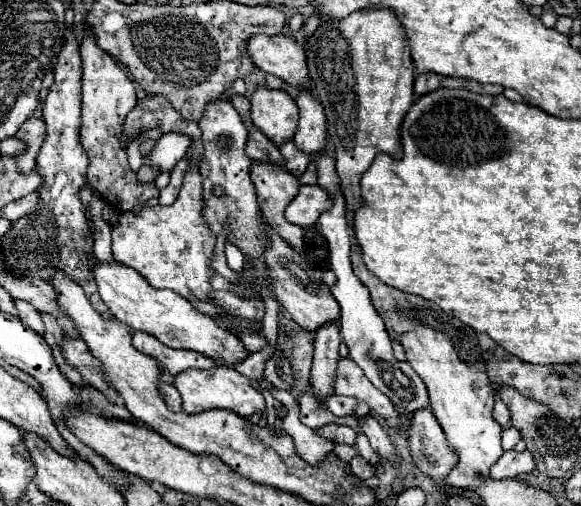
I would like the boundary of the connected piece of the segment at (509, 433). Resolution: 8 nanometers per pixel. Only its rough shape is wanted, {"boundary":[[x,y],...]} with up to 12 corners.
{"boundary":[[513,426],[503,430],[503,448],[511,450],[519,440]]}

